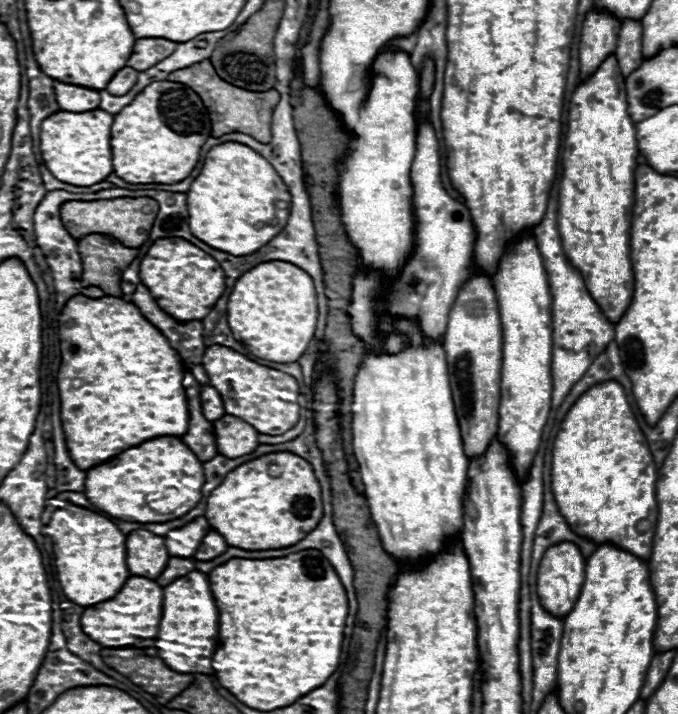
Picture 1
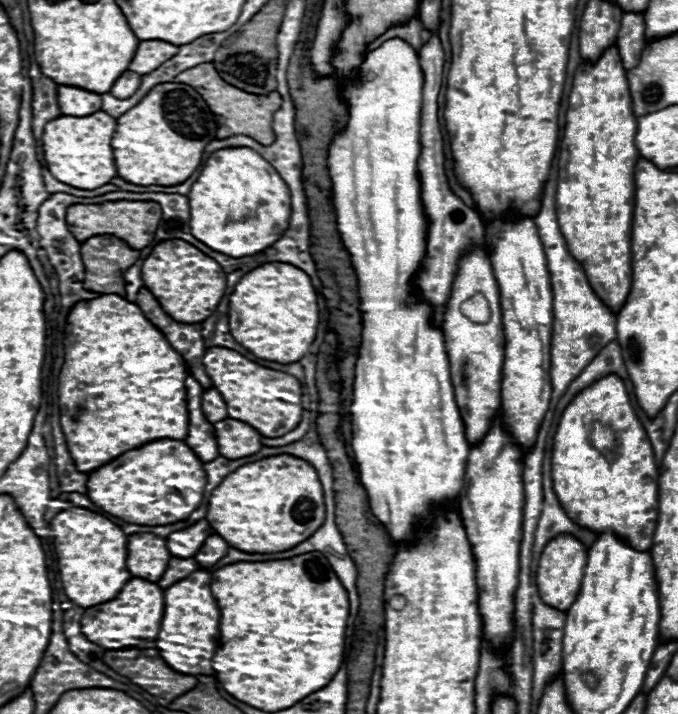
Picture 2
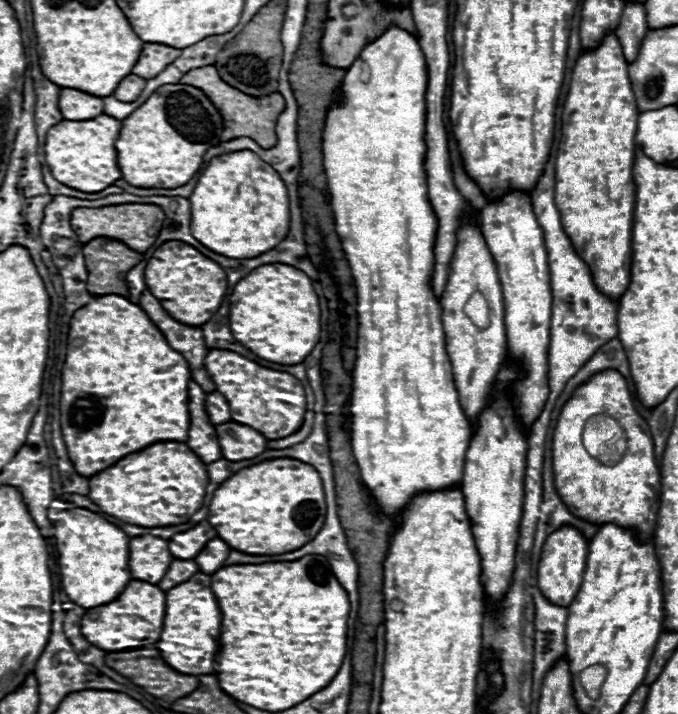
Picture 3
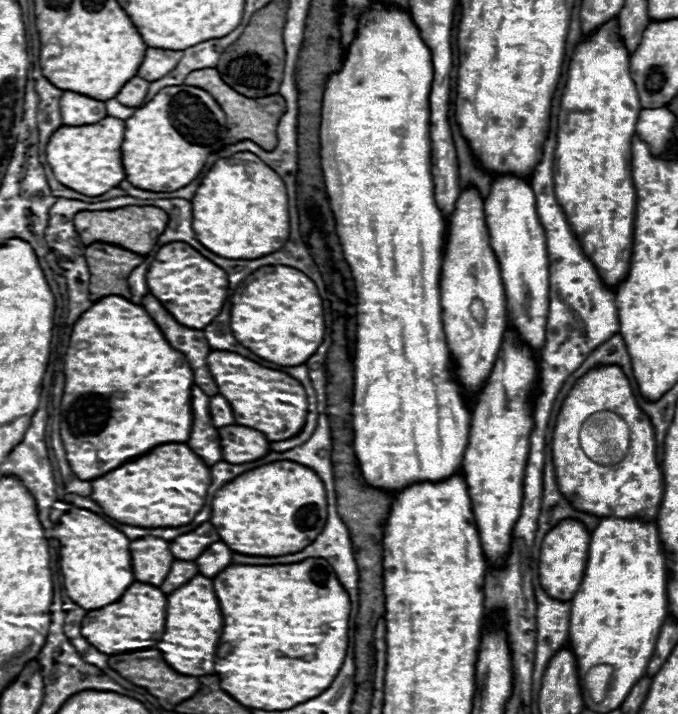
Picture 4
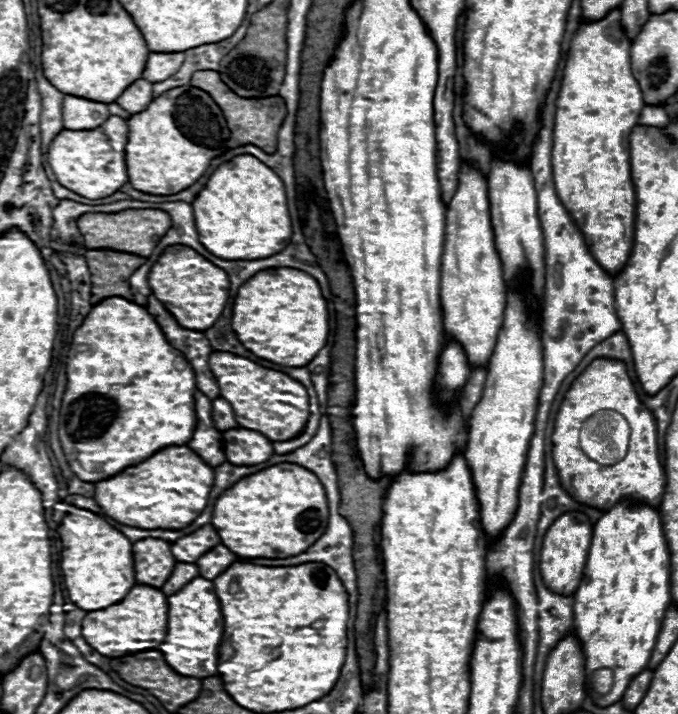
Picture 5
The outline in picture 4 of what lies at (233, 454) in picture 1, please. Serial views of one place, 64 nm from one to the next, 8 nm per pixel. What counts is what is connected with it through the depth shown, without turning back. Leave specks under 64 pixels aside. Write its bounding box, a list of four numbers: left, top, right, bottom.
[218,426,270,464]

